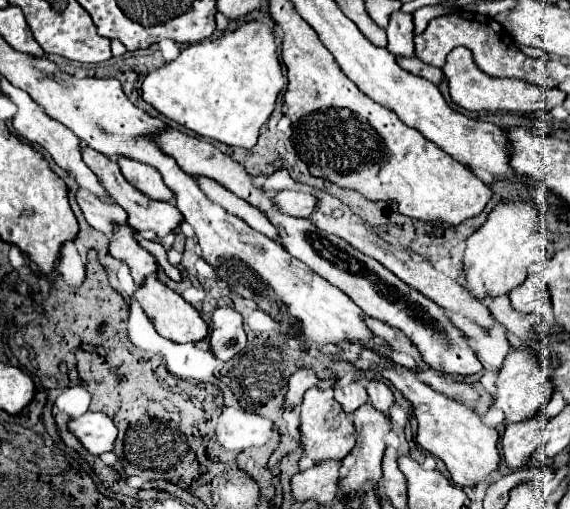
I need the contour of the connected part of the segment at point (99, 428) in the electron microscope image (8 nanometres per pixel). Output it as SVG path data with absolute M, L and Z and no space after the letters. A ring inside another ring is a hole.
M85 413L81 417L75 417L69 423L69 429L93 455L111 451L119 433L113 419L105 413Z

